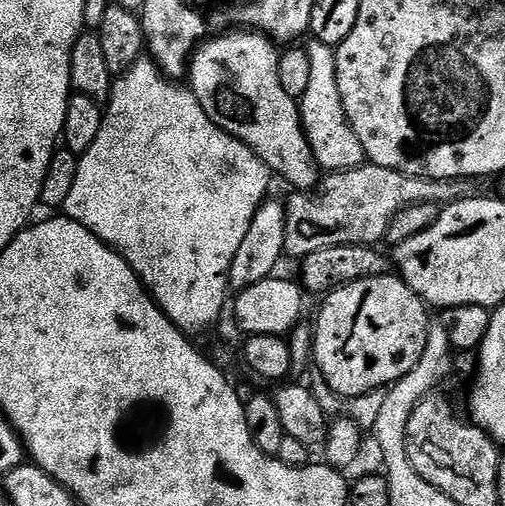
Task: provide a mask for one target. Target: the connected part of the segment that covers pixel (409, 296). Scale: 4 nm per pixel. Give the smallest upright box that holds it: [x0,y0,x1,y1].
[311,276,430,398]

